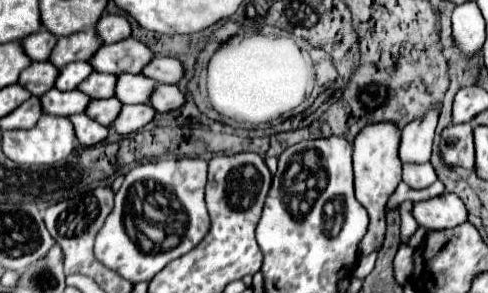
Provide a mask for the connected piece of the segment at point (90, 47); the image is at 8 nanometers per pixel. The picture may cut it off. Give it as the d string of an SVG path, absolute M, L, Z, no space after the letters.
M93 29L79 31L69 37L59 37L55 49L51 51L49 61L53 61L57 69L63 69L71 61L87 61L99 47L101 41Z

